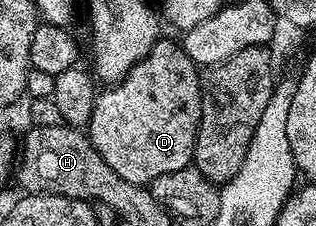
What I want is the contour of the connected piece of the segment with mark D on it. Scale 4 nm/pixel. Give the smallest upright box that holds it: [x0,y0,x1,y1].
[87,40,201,187]

